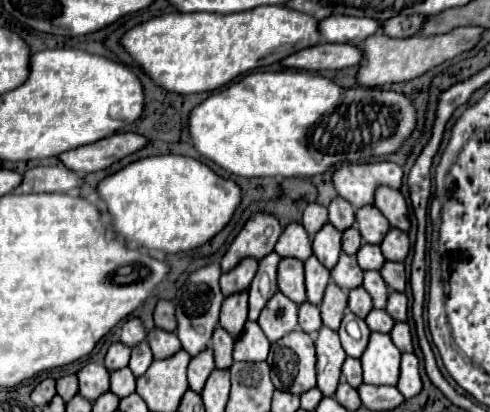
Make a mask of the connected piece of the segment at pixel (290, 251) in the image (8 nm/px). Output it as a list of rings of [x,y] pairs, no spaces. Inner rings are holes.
[[[290,224],[280,236],[276,244],[276,252],[282,258],[296,258],[300,262],[306,262],[312,256],[312,240],[308,238],[304,226]]]

